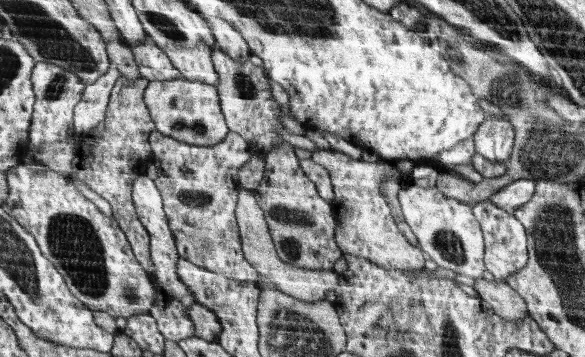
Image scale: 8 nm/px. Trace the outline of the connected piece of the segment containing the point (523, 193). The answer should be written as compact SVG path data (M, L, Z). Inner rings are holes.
M519 179L500 189L490 200L499 209L515 215L517 209L531 201L537 187L537 180Z

